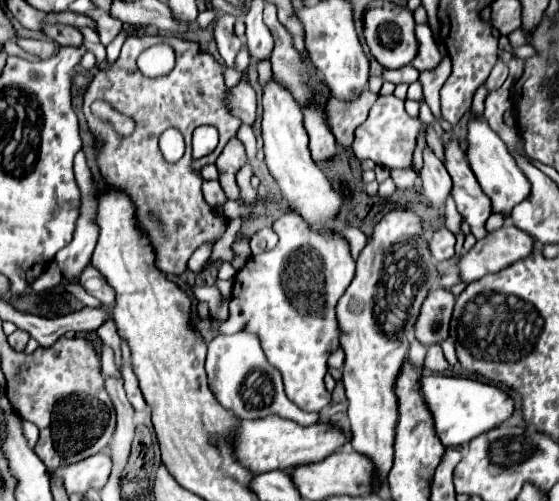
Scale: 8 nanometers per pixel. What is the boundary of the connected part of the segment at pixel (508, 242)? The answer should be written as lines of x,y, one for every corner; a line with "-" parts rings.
506,224
500,230
490,232
486,238
478,240
470,252
458,260
460,280
470,284
486,274
500,272
512,262
526,258
532,252
534,238
518,230
514,224

